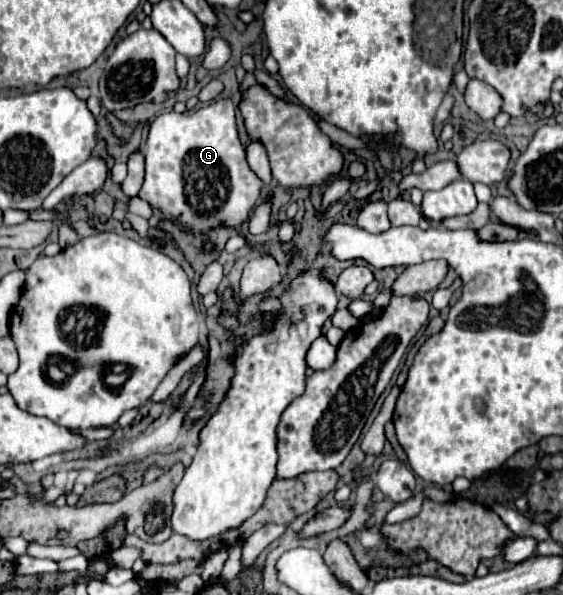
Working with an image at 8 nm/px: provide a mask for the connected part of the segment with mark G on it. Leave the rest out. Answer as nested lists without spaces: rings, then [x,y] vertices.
[[[215,100],[205,108],[183,114],[167,112],[151,122],[145,142],[145,184],[139,190],[139,196],[191,232],[207,232],[221,224],[237,226],[247,222],[249,212],[259,202],[261,186],[263,182],[249,168],[245,148],[237,136],[235,106],[231,100]]]

